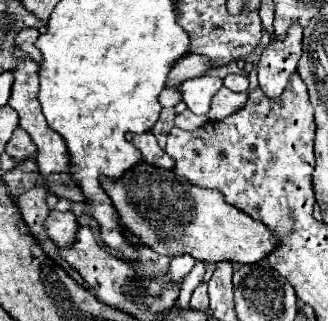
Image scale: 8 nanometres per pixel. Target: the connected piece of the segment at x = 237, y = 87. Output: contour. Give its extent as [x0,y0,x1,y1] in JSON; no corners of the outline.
[224,74,248,92]

